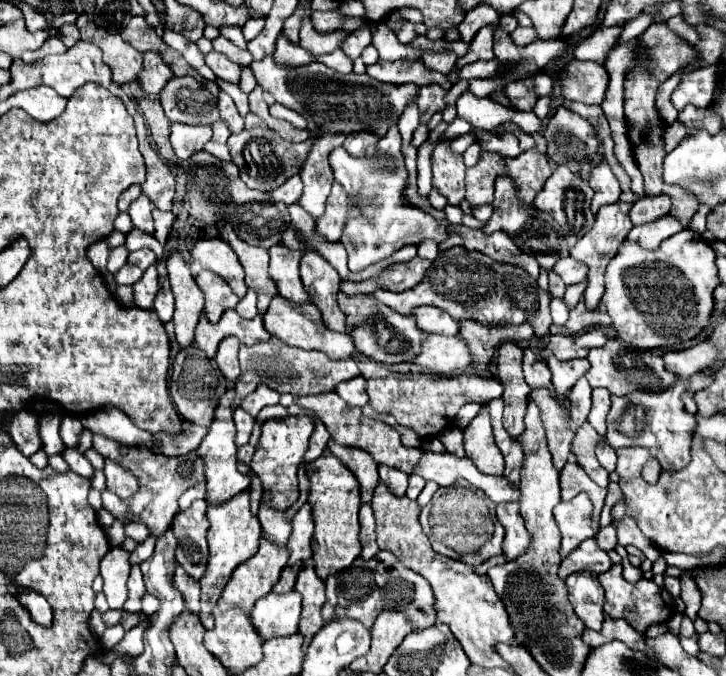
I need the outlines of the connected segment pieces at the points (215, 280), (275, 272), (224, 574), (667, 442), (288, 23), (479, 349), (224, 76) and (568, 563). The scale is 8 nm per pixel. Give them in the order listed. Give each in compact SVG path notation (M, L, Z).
M203 270L203 272L199 272L199 276L195 280L197 280L197 286L201 288L201 292L205 294L203 312L209 318L209 322L217 322L225 310L235 308L235 304L239 302L239 298L231 292L229 284L219 274Z
M275 244L269 248L269 256L271 256L269 274L279 294L291 302L311 302L311 298L303 290L297 270L301 250L291 250L285 244Z
M249 488L235 494L231 500L223 502L223 504L209 504L207 508L207 518L211 522L211 528L207 532L207 540L209 540L209 564L207 564L207 572L203 576L201 584L201 604L205 610L199 612L201 622L205 628L213 628L213 612L209 608L215 606L215 602L219 600L219 594L223 592L231 572L245 562L247 558L251 558L259 546L259 536L261 536L261 524L259 518L251 512L251 502L249 502Z
M677 376L675 384L663 392L645 392L635 390L635 394L627 394L627 398L611 398L611 412L607 416L607 442L613 448L625 446L643 446L649 448L651 454L661 462L663 470L681 470L689 464L689 446L691 434L695 430L695 418L685 414L681 396L685 394L691 378Z
M299 2L297 8L295 8L295 12L283 22L283 34L285 34L291 42L295 42L295 44L297 44L297 40L299 40L299 28L301 28L301 22L303 22L305 12L307 12L307 6L305 6L303 2Z
M463 320L459 334L461 334L461 336L467 340L467 344L469 344L469 350L471 350L471 354L473 354L473 364L475 364L477 368L485 368L485 364L491 360L491 356L493 356L497 344L509 340L517 342L529 340L533 338L534 331L527 322L517 326L513 324L501 324L501 328L497 328L497 326L491 326L491 328L489 328L489 326L483 326L481 322L475 322L475 320Z
M211 50L211 52L205 56L205 62L207 62L207 66L215 72L215 76L219 76L221 80L233 82L233 84L239 82L241 66L235 64L235 62L231 62L225 54L219 54L219 52Z
M589 538L581 542L567 558L563 558L559 576L565 580L573 572L591 572L591 574L601 574L611 568L611 560L607 552L603 552L597 544L595 538Z

